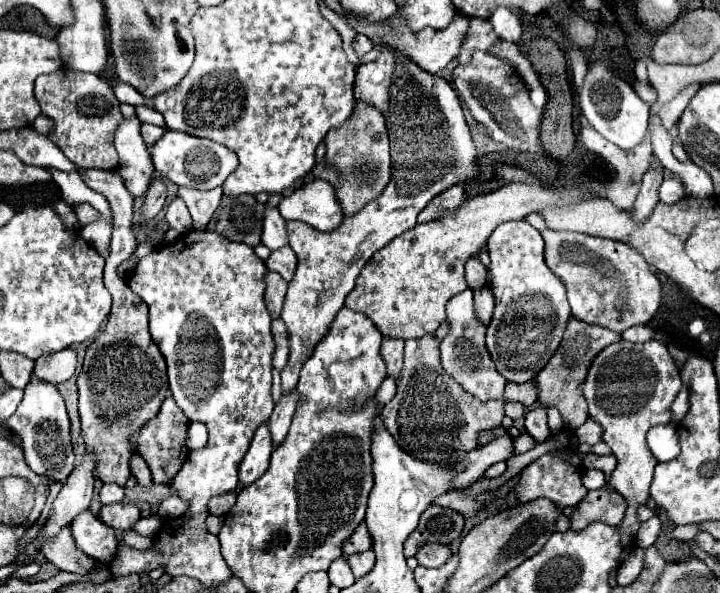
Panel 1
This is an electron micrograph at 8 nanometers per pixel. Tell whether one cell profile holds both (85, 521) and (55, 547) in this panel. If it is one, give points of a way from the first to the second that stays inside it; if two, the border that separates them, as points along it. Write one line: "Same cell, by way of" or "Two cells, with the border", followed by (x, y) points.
Two cells, with the border (70, 525), (77, 547), (81, 549), (81, 551), (84, 551), (87, 555), (89, 555), (89, 557), (92, 557), (93, 559), (99, 561)

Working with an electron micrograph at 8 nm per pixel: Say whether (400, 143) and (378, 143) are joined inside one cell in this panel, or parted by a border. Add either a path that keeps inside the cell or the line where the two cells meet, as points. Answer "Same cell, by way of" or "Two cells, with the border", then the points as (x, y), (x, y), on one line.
Two cells, with the border (377, 198), (381, 196), (386, 186), (391, 182), (392, 161), (390, 141), (383, 114), (372, 105), (367, 105), (358, 100)

